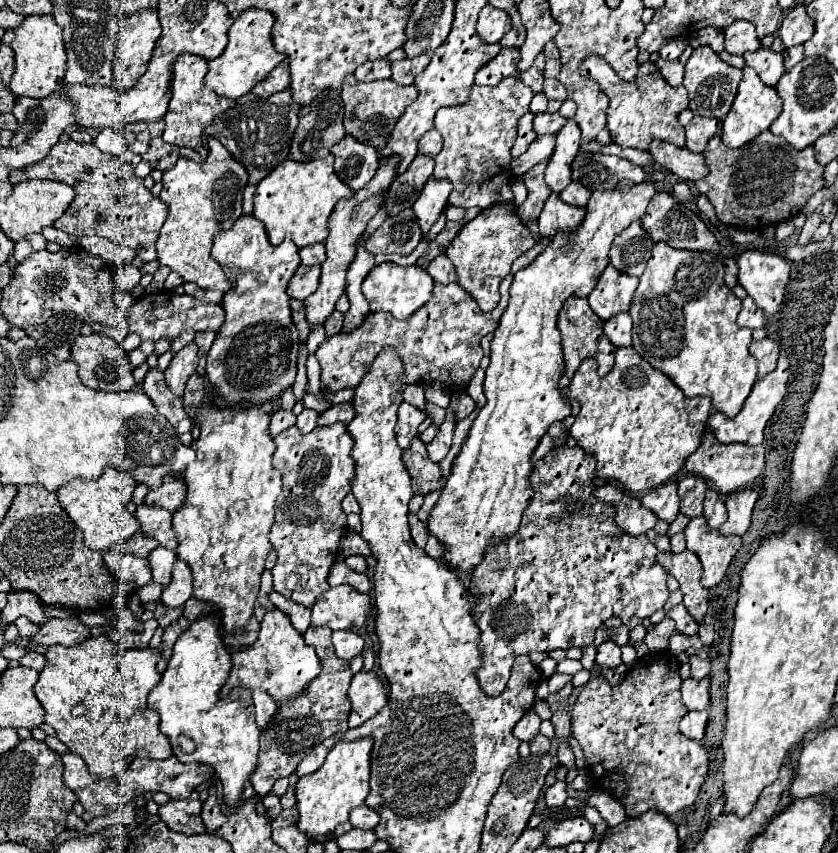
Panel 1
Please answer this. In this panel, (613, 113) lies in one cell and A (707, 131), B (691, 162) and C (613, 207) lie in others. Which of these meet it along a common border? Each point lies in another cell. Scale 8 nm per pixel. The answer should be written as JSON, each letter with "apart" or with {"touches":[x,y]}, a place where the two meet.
{"A":{"touches":[684,136]},"B":{"touches":[665,141]},"C":"apart"}

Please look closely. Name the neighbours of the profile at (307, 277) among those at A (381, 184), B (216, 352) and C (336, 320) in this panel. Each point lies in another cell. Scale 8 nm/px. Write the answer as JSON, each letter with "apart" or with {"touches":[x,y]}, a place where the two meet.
{"A":{"touches":[317,284]},"B":{"touches":[289,280]},"C":"apart"}

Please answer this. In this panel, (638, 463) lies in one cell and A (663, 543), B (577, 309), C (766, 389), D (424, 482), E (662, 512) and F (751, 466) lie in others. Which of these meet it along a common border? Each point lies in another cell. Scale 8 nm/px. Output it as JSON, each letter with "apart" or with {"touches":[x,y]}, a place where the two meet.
{"A":"apart","B":{"touches":[597,365]},"C":{"touches":[707,420]},"D":"apart","E":{"touches":[659,485]},"F":{"touches":[695,450]}}

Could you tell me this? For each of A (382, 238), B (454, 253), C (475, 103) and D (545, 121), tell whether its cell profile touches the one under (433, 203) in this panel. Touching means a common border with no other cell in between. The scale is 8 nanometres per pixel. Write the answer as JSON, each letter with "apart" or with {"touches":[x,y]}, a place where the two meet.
{"A":{"touches":[419,226]},"B":"apart","C":{"touches":[450,184]},"D":"apart"}

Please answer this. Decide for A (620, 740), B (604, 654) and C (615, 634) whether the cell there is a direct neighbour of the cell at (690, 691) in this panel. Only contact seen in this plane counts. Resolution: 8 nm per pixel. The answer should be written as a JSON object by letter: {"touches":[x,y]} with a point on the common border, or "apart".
{"A":{"touches":[681,697]},"B":"apart","C":"apart"}

